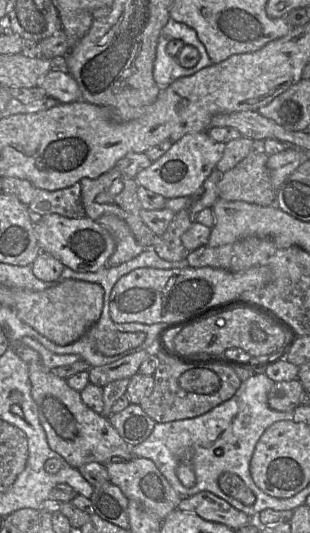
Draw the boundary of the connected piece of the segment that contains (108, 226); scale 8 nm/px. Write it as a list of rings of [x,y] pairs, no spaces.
[[[107,214],[101,216],[96,222],[111,234],[115,242],[115,250],[109,257],[107,266],[118,266],[144,251],[145,248],[137,243],[124,220]]]

